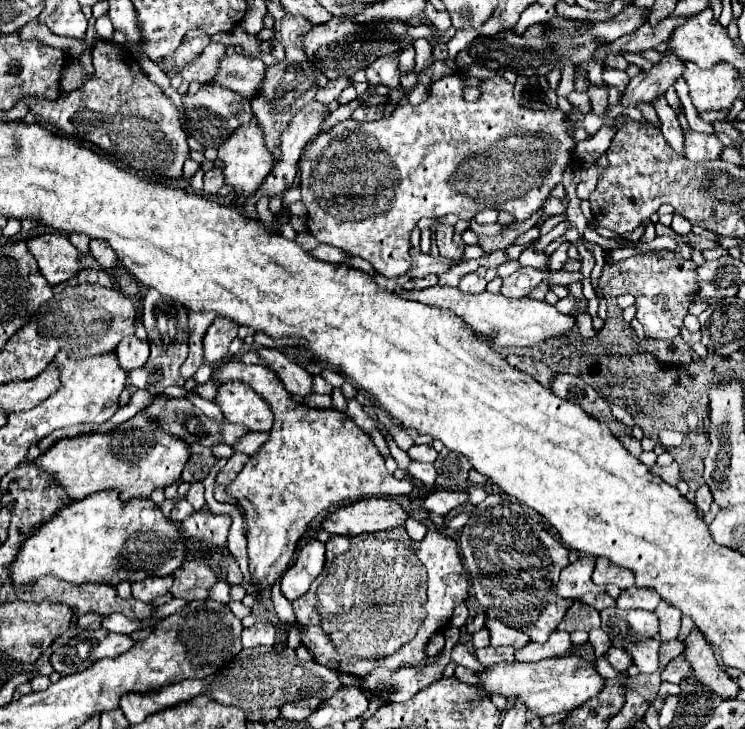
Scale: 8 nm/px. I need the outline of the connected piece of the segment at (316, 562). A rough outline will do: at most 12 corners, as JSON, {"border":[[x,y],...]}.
{"border":[[310,540],[284,572],[282,594],[304,596],[324,570],[324,544]]}

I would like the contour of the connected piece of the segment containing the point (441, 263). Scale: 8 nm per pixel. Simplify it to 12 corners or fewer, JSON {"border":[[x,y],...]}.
{"border":[[412,248],[408,278],[442,274],[452,266],[448,258]]}

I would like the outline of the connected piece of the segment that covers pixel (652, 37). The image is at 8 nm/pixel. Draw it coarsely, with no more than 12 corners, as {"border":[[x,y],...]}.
{"border":[[670,16],[658,26],[644,24],[636,32],[596,50],[596,58],[620,50],[640,52],[670,40],[670,32],[688,20]]}

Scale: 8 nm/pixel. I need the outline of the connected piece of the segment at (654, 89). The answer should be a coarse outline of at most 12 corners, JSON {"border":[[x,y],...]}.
{"border":[[664,58],[634,76],[622,106],[650,102],[682,78],[684,62]]}

